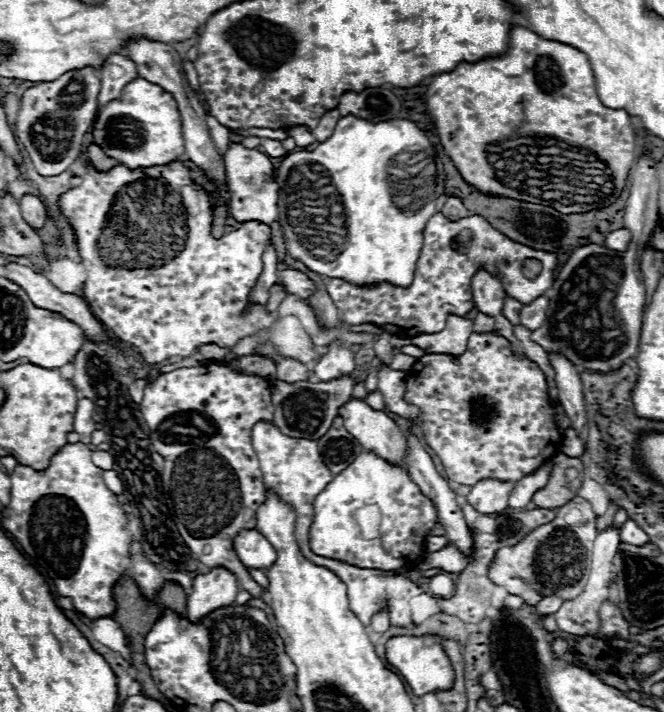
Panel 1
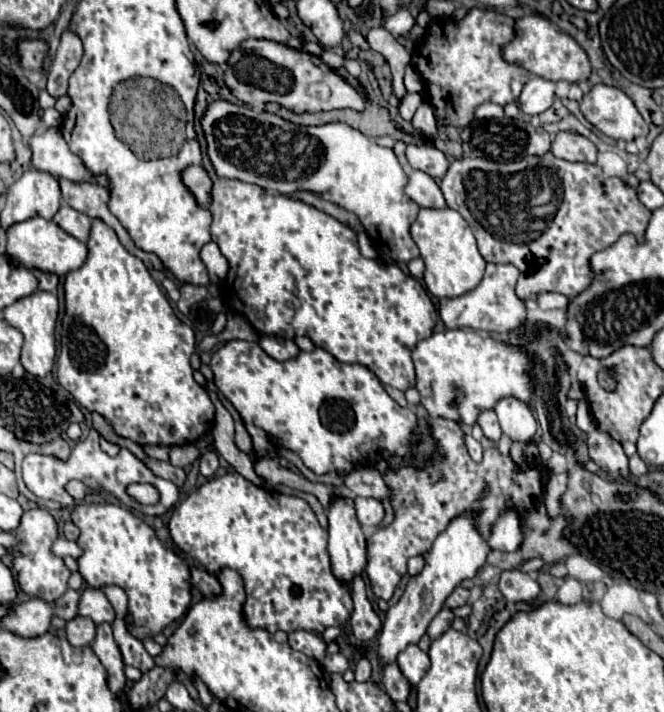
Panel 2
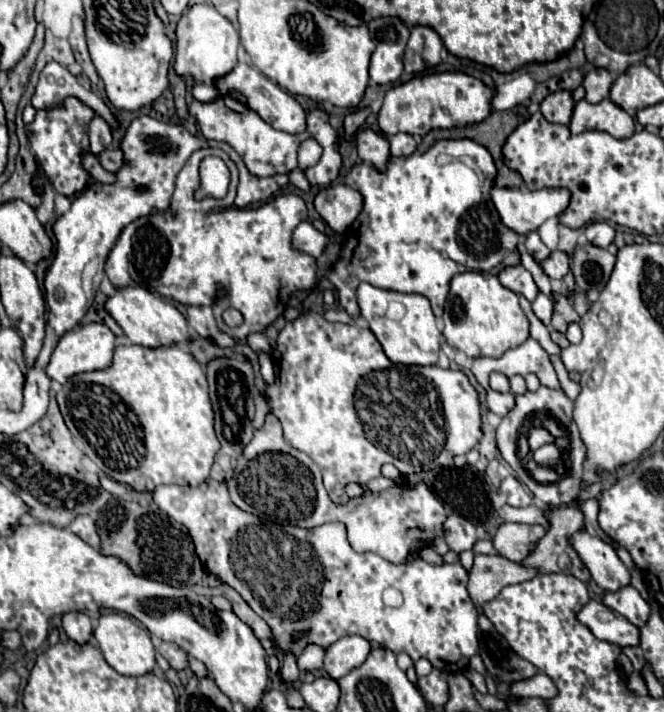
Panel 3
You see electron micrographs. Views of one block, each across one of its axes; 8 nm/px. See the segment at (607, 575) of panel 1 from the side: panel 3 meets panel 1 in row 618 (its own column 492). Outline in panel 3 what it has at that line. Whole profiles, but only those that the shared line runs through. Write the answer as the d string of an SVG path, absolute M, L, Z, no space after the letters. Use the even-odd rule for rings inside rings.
M476 554L468 580L468 592L476 606L490 602L508 584L520 584L538 576L536 568L510 562L504 556Z

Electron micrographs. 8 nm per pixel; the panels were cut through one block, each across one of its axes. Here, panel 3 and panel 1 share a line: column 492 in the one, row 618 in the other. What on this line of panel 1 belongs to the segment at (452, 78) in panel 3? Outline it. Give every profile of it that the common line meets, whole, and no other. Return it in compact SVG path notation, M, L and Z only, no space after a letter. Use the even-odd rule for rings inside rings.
M82 442L66 444L52 458L50 468L38 472L30 466L18 464L10 474L12 490L10 504L2 510L2 526L12 532L20 546L26 546L26 554L32 558L42 558L48 564L48 576L54 582L54 588L60 596L70 596L74 608L90 620L112 616L114 614L114 584L130 568L130 538L128 518L122 512L116 494L112 494L104 480L104 470L94 466L90 460L90 448Z

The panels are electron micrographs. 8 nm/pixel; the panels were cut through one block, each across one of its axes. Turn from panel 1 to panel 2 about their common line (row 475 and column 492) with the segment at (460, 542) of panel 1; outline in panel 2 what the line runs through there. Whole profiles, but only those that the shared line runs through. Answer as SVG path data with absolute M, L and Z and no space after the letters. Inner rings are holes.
M482 410L480 416L478 416L478 426L482 428L484 436L498 442L500 440L500 424L498 424L498 418L496 418L496 412L494 410Z

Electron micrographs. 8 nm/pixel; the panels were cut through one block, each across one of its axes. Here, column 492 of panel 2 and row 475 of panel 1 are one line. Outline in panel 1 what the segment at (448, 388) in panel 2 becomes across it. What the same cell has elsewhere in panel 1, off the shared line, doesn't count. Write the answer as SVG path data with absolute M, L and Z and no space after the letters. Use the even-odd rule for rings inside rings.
M372 452L360 454L314 500L314 520L308 532L310 550L318 556L342 560L360 568L400 570L418 564L424 556L428 530L438 522L434 504L420 492L410 476ZM374 508L380 516L382 536L366 540L356 524L356 510Z

